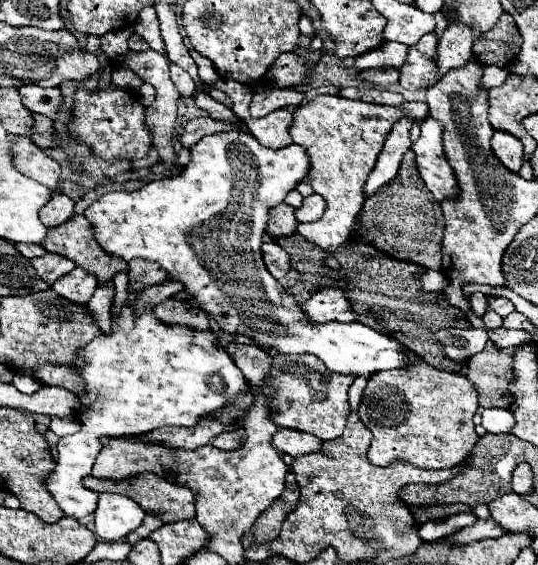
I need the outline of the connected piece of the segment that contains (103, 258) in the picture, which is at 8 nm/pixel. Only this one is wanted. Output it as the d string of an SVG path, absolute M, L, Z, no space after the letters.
M75 215L69 221L65 221L63 225L49 229L49 239L45 239L45 243L41 243L41 245L45 245L49 253L63 255L63 257L71 259L77 267L81 267L87 273L95 275L99 279L99 285L111 283L119 271L127 271L127 263L125 261L121 261L121 259L117 259L117 257L113 257L113 255L109 255L109 253L105 253L101 249L101 245L97 243L97 239L93 235L91 225L87 223L87 219L83 215Z

